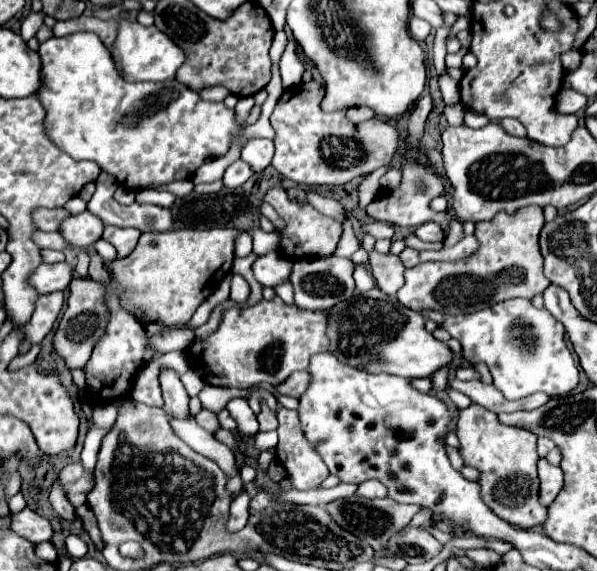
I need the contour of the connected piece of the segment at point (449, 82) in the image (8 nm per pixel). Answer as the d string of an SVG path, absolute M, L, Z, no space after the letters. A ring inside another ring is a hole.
M444 74L440 78L440 90L442 90L442 98L446 106L456 106L456 102L460 102L460 92L458 92L458 82L452 80L448 74Z

